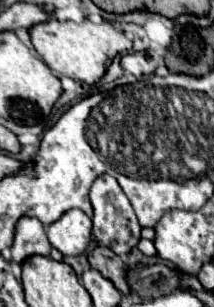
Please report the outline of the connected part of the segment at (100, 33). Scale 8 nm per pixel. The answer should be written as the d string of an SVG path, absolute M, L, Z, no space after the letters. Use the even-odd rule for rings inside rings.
M48 20L32 26L30 38L36 52L54 72L70 76L74 80L82 80L86 84L96 84L104 76L108 64L116 54L132 50L132 42L124 36L124 32L116 30L110 22L94 24L90 20L84 20L76 24L76 22Z

